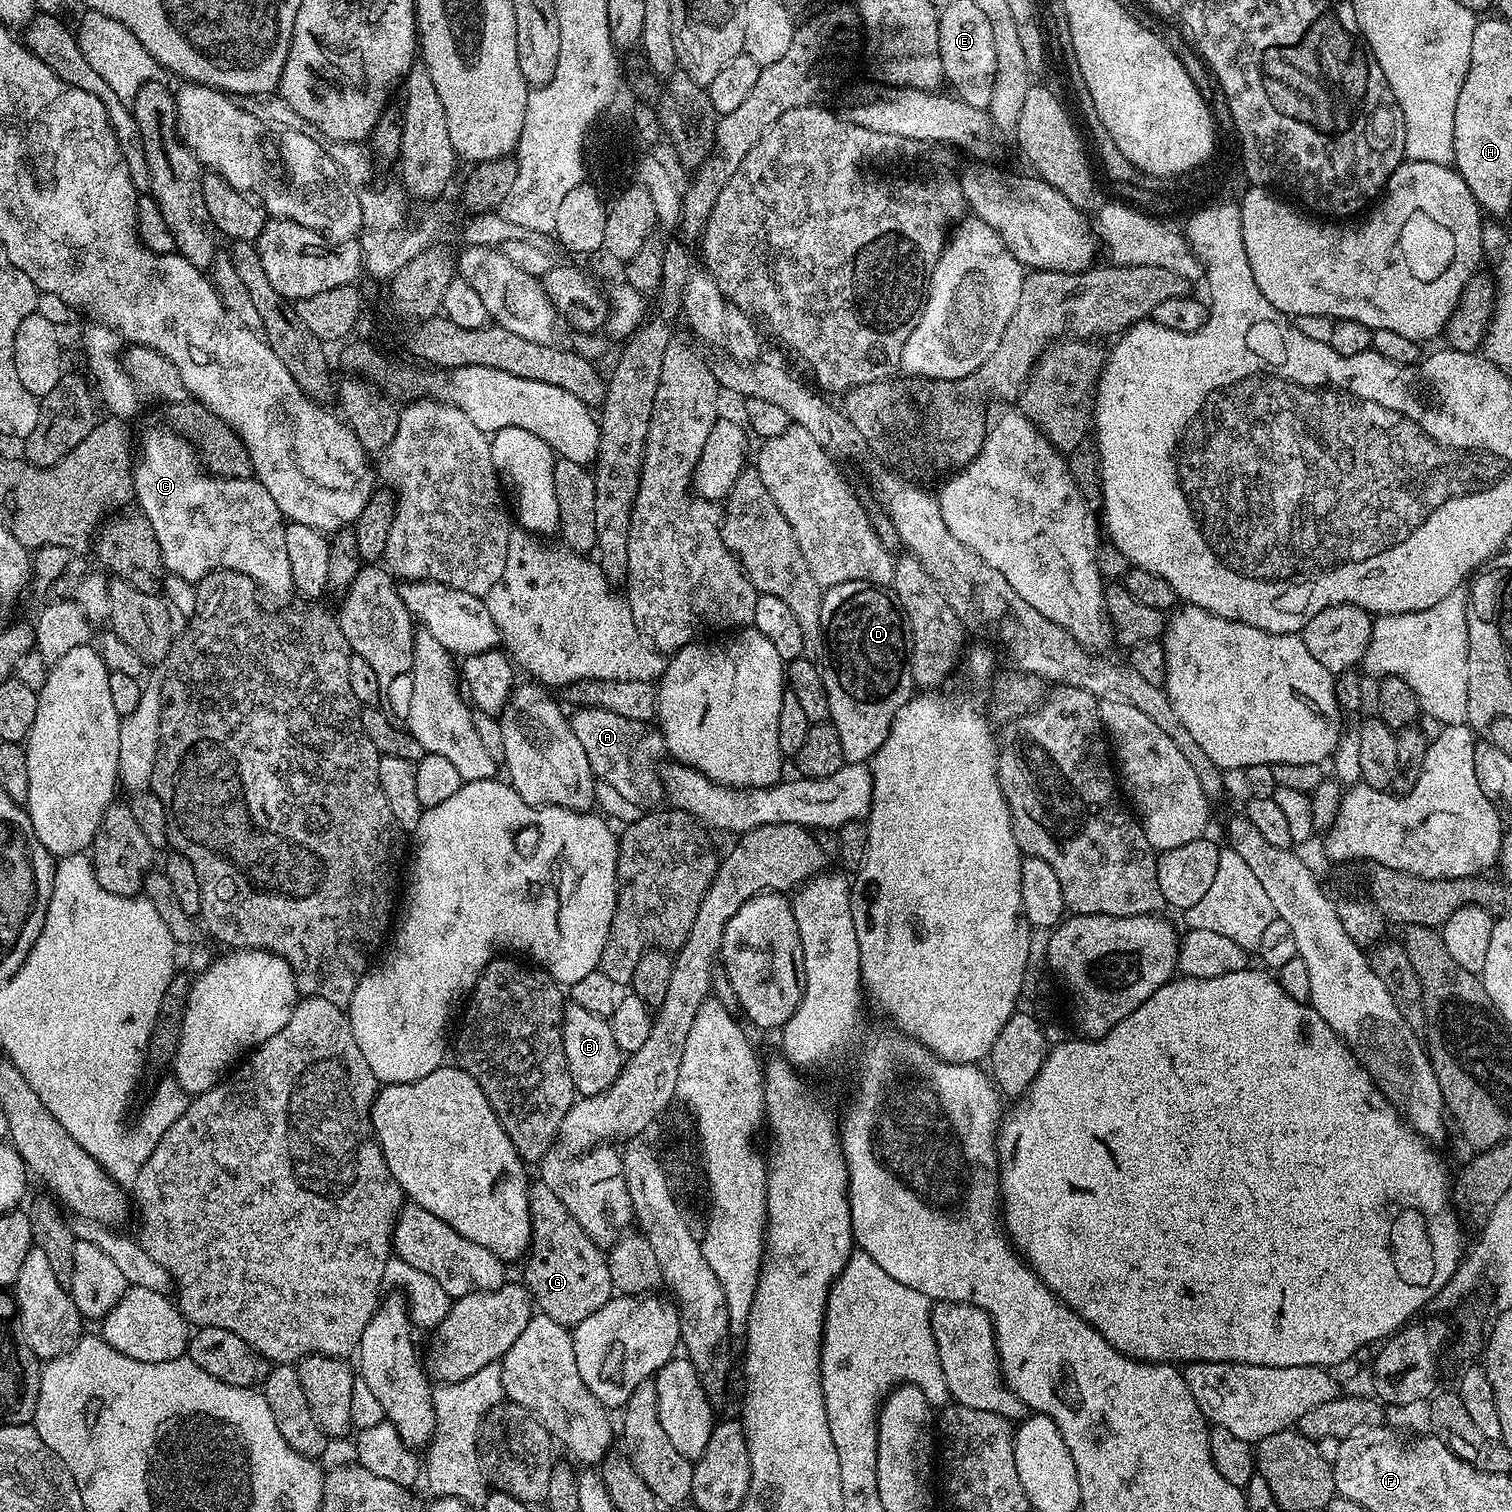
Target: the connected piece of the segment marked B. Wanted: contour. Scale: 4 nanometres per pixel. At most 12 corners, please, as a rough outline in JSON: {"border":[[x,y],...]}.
{"border":[[565,1003],[562,1042],[580,1096],[620,1077],[612,1025]]}

